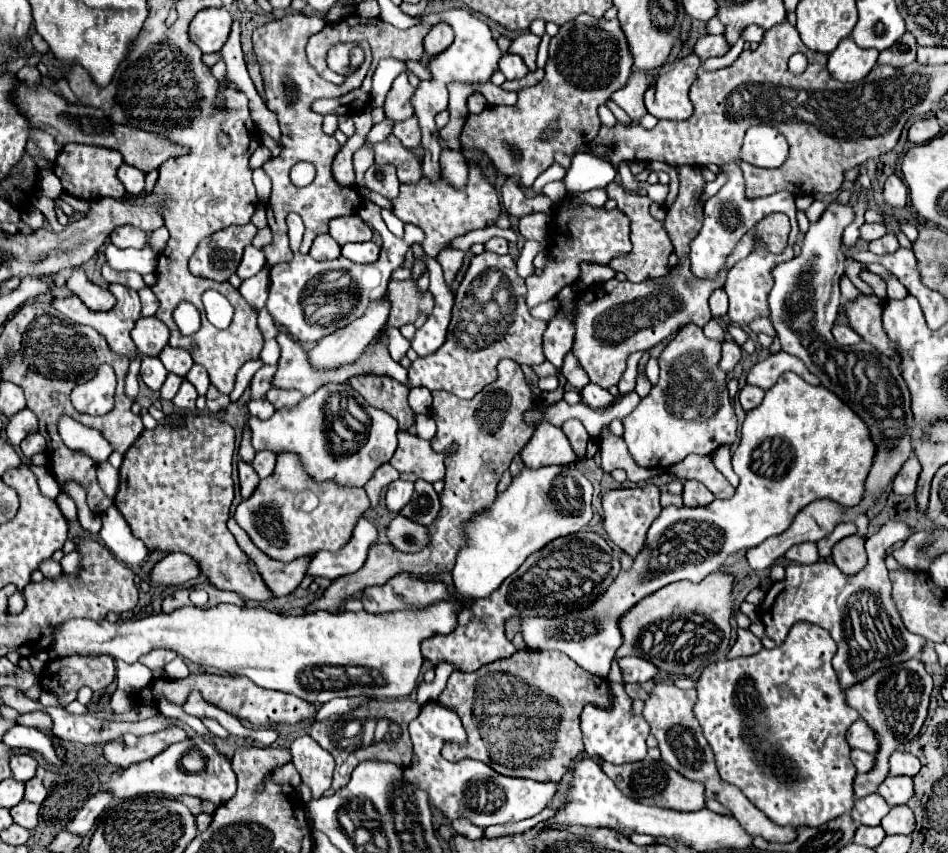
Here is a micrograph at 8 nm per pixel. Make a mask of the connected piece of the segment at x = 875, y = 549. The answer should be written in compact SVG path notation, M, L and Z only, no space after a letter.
M889 520L887 524L883 524L879 532L867 538L867 566L853 576L843 574L829 560L819 560L807 566L789 564L785 568L785 580L779 584L783 588L777 592L777 586L773 584L761 604L759 616L765 624L765 636L761 638L763 646L775 648L783 644L789 628L797 620L815 622L817 626L825 628L837 644L835 672L843 692L853 684L863 682L881 668L907 662L919 656L927 640L923 636L911 634L905 628L901 614L891 598L891 582L885 568L887 548L891 548L895 542L905 542L911 534L913 528L905 522Z

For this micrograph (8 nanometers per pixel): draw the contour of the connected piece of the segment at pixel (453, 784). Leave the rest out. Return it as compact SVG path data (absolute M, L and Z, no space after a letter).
M427 702L421 706L419 716L409 724L413 750L417 762L405 768L403 778L425 790L429 794L429 804L443 812L447 820L469 820L479 828L487 828L491 824L519 822L539 814L557 794L559 782L537 782L525 778L511 778L495 772L491 766L465 758L459 762L447 762L441 756L441 748L447 742L465 742L467 732L459 720L459 716L451 710L445 710L439 702Z

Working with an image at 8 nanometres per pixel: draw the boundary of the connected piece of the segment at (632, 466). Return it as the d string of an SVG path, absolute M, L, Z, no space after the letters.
M609 426L601 428L599 434L599 452L601 452L601 468L605 472L613 472L615 468L623 468L631 482L643 482L651 476L661 474L659 468L643 468L627 452L625 442L621 436L613 434Z

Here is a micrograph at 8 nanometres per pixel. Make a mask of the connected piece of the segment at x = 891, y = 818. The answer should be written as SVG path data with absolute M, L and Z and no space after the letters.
M907 804L893 806L889 814L881 820L881 826L887 834L911 834L915 830L915 818Z

